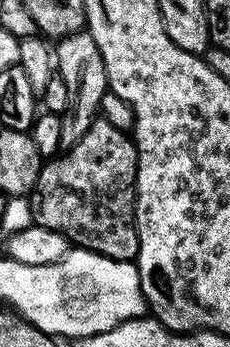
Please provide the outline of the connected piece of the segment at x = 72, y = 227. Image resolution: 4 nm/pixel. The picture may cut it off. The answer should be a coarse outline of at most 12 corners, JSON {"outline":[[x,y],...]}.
{"outline":[[91,173],[65,225],[72,246],[139,255],[135,177]]}

